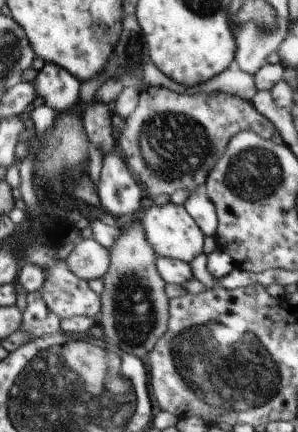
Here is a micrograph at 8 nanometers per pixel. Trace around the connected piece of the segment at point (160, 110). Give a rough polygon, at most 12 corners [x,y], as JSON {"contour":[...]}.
{"contour":[[151,85],[116,137],[152,200],[202,188],[275,127],[233,94]]}

